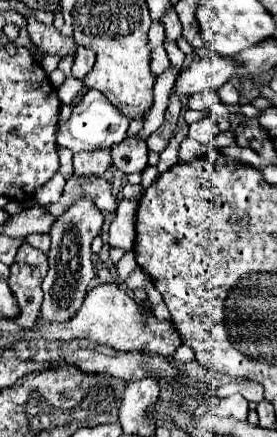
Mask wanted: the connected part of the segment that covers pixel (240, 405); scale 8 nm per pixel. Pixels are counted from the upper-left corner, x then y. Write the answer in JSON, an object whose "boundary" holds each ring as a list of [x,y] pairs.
{"boundary":[[[230,395],[226,399],[220,399],[214,405],[214,415],[218,417],[234,417],[238,421],[244,421],[248,415],[248,401],[242,395]]]}

